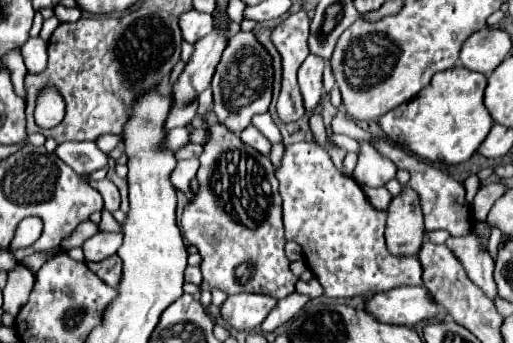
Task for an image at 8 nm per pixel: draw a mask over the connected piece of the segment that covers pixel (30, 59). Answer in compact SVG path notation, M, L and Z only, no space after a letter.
M31 37L21 47L25 67L29 73L41 73L47 67L47 43L41 37Z

